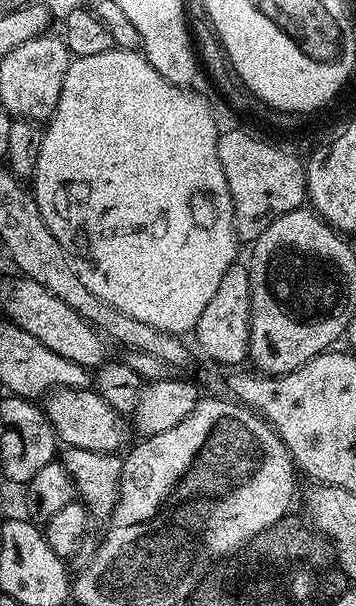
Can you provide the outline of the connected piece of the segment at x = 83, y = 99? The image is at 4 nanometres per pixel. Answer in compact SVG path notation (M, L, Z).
M117 48L100 52L97 56L84 56L71 61L64 88L60 92L60 100L54 107L54 114L44 126L40 156L36 160L32 179L32 193L39 205L40 216L48 224L52 236L60 240L70 261L74 263L74 270L80 276L84 288L88 288L92 296L100 296L100 300L112 304L112 308L120 308L120 312L169 334L186 336L198 325L200 312L204 312L204 308L208 308L208 303L212 301L212 296L216 296L216 288L220 288L224 272L235 265L237 258L234 257L238 254L238 246L240 247L238 233L234 231L232 196L218 155L219 133L220 126L214 123L214 114L204 99L197 98L189 89L173 86L168 80L164 80L164 76L160 76L160 72L152 68L145 54Z

